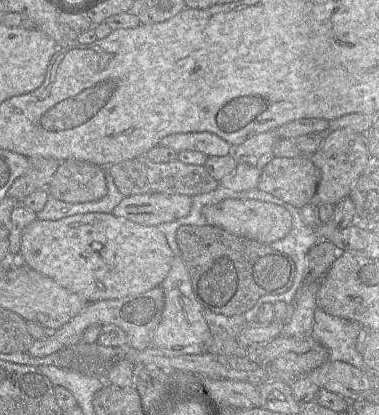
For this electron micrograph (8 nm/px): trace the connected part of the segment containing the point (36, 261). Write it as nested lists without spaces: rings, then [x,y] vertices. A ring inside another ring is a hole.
[[[85,213],[56,221],[32,221],[22,231],[17,262],[94,303],[140,295],[160,286],[174,256],[156,226],[140,225],[112,213]]]

